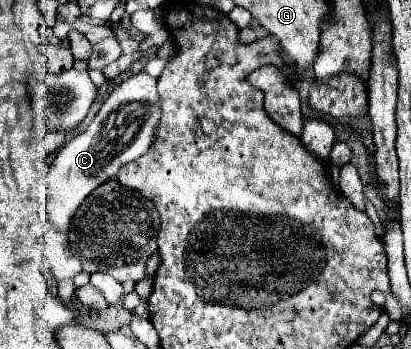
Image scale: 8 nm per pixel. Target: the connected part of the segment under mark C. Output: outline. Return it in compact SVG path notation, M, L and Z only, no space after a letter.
M136 73L116 85L86 131L72 137L62 147L62 151L56 153L56 159L48 169L48 201L42 209L42 225L46 261L58 281L74 279L82 271L82 263L72 255L68 243L68 231L74 213L96 187L114 179L124 163L130 163L146 153L154 141L158 119L160 103L156 93L156 79L146 73Z

